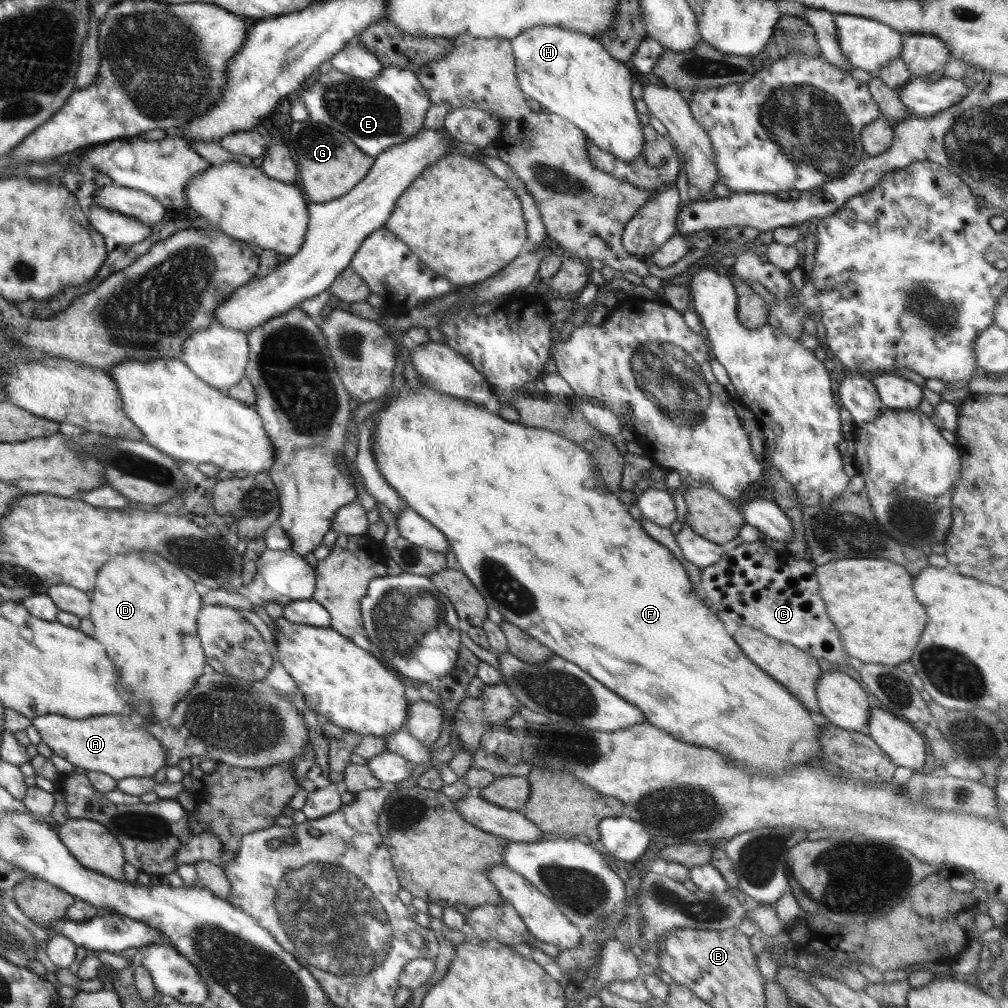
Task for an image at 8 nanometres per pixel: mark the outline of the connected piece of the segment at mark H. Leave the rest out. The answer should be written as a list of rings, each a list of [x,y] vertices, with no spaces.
[[[534,26],[512,38],[516,76],[524,95],[539,102],[549,114],[557,114],[582,130],[593,146],[604,150],[613,158],[632,163],[643,154],[645,137],[643,124],[638,119],[634,98],[630,93],[632,83],[638,78],[626,63],[616,60],[594,37],[560,26]]]

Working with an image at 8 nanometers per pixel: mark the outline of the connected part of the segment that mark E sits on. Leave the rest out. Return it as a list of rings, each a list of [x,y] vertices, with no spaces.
[[[396,66],[383,68],[380,76],[372,80],[362,80],[362,78],[356,78],[332,68],[329,73],[320,75],[311,88],[301,91],[298,95],[309,112],[309,120],[334,126],[336,131],[340,131],[357,148],[374,158],[384,153],[384,150],[398,146],[408,141],[408,138],[414,137],[424,127],[424,116],[433,105],[432,99],[426,93],[426,89],[420,85],[415,73],[411,70],[396,68]]]

